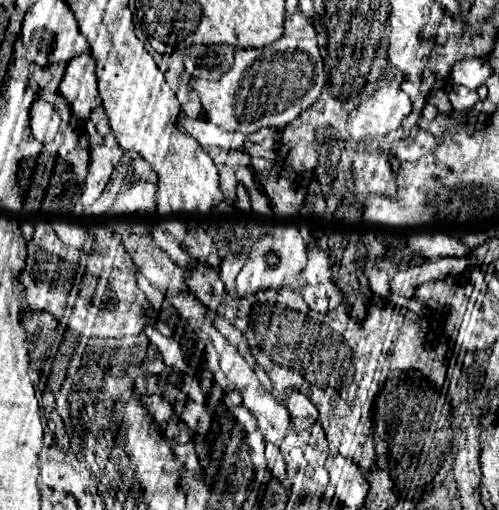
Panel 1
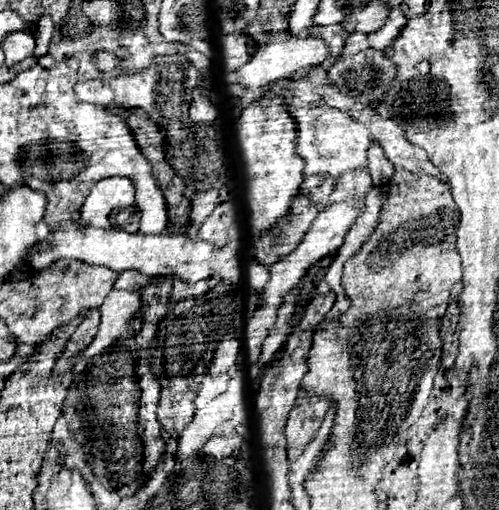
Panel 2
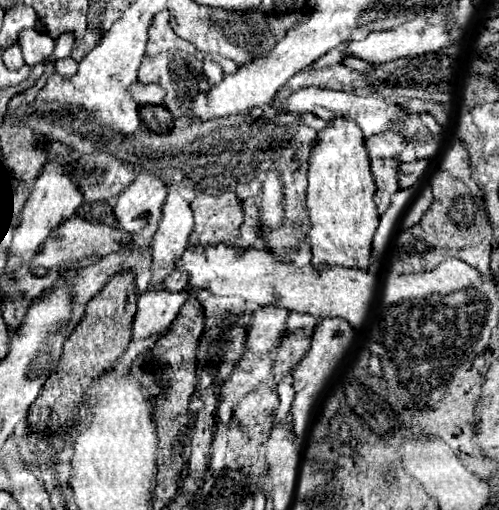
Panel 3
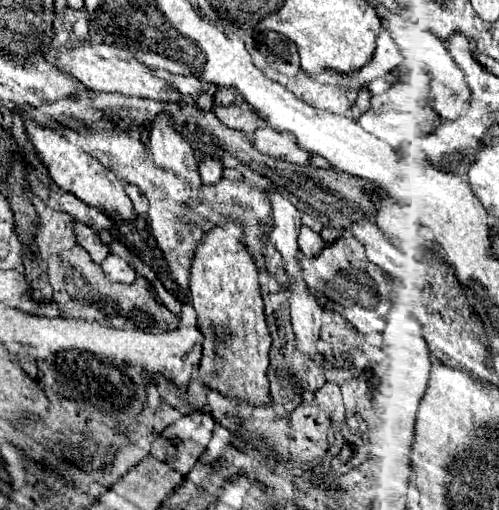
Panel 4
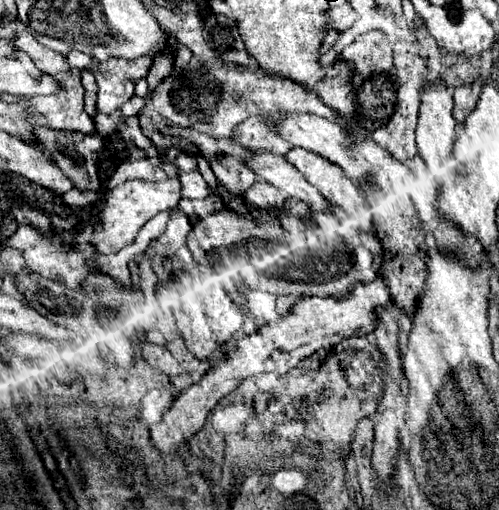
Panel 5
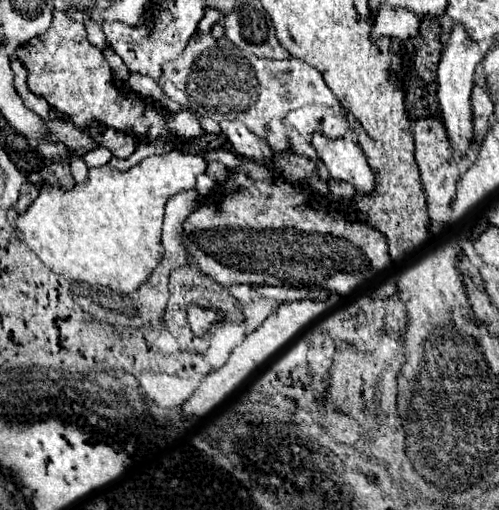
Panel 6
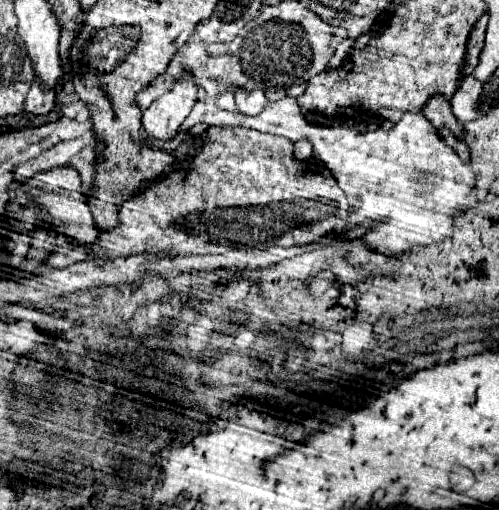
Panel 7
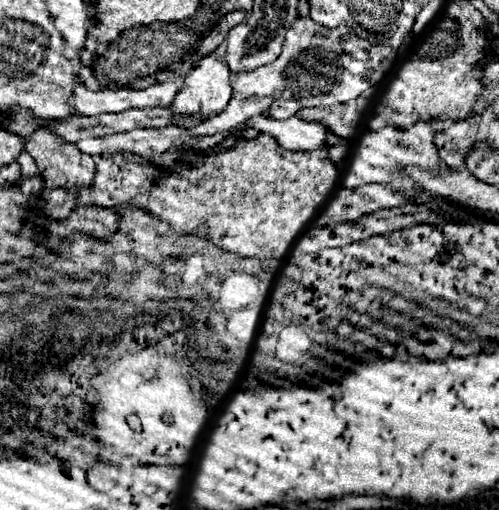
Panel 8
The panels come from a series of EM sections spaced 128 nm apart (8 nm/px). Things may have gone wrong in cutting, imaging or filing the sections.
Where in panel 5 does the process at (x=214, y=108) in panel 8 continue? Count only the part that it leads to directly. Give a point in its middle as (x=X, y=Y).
(x=330, y=178)

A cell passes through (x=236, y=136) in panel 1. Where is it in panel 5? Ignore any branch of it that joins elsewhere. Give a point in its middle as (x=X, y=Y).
(x=3, y=69)

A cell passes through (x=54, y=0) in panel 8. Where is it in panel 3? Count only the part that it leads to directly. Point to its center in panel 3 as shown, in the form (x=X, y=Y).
(x=54, y=198)

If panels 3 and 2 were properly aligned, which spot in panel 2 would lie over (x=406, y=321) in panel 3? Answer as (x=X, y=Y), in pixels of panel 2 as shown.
(x=374, y=338)

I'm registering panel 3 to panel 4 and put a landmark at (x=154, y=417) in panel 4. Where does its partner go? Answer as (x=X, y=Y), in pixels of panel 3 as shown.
(x=379, y=356)

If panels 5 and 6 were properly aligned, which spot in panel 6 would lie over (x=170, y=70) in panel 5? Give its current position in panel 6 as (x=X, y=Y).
(x=197, y=59)

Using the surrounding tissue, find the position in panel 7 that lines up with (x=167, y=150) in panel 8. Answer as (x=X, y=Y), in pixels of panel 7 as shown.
(x=146, y=142)

